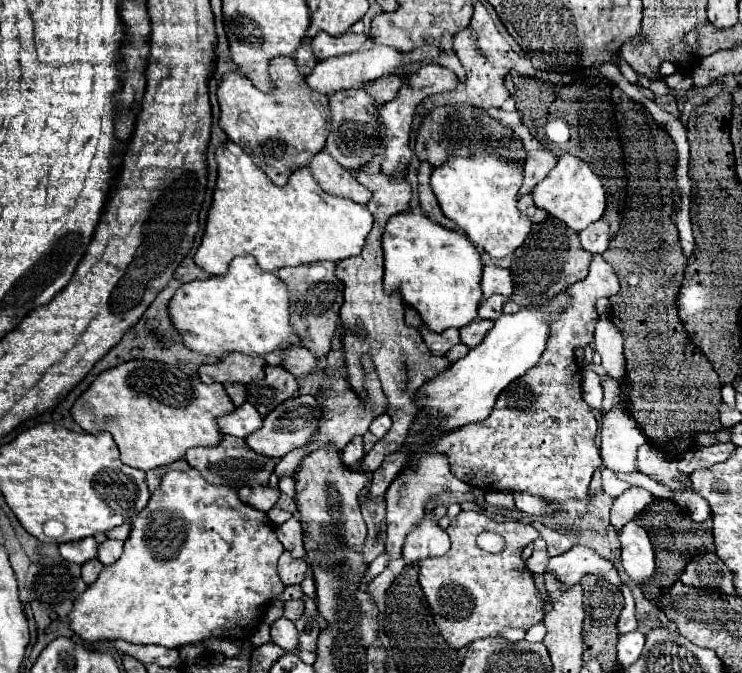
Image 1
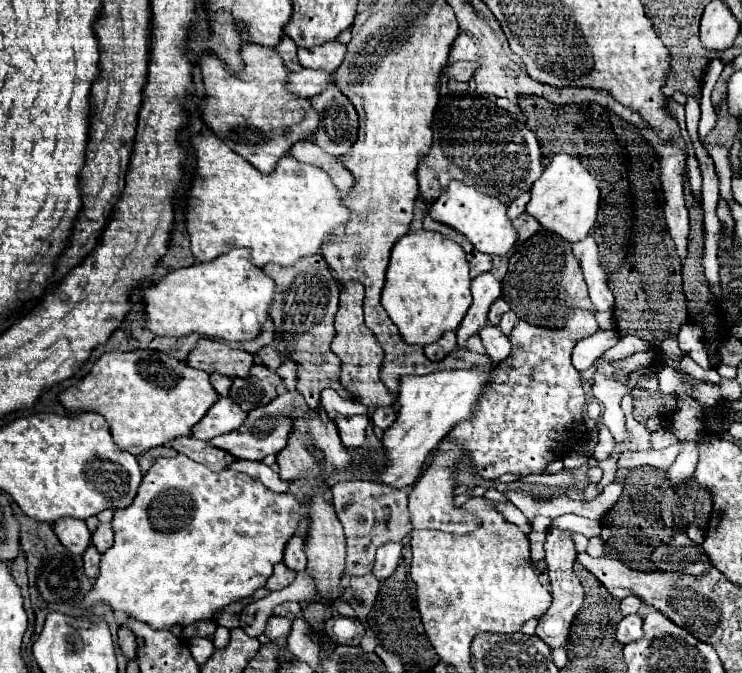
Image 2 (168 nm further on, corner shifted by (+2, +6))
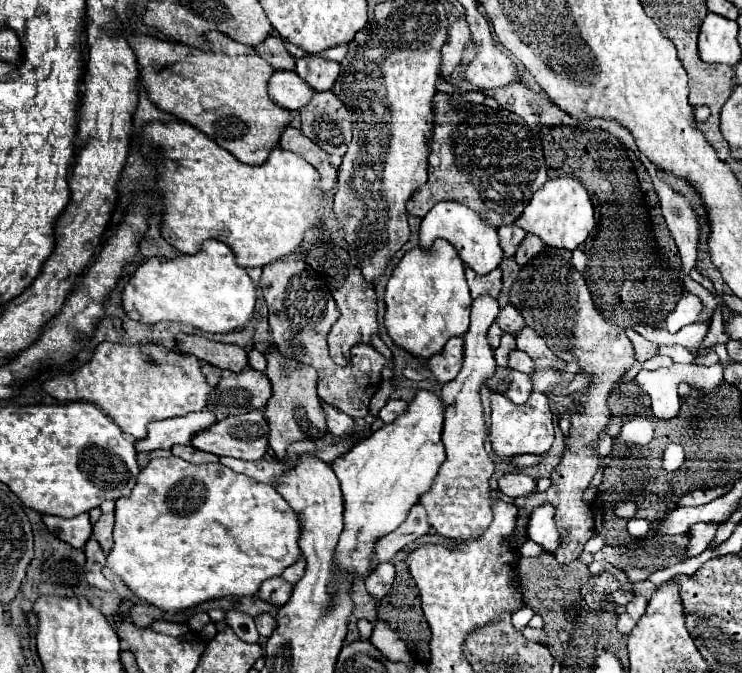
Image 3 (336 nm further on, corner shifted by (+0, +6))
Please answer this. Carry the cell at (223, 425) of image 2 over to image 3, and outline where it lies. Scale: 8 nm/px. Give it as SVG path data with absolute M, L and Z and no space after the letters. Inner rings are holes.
M196 411L186 417L174 417L158 423L150 423L146 439L134 443L136 451L154 451L154 449L172 449L174 445L190 443L192 435L216 423L216 415L206 411Z

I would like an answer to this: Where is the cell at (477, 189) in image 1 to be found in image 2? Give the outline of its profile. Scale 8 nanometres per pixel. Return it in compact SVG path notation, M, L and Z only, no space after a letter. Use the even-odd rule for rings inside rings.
M452 179L452 183L448 183L448 187L440 193L440 197L430 205L430 215L432 219L464 233L478 251L488 255L506 255L518 239L518 233L512 221L508 219L506 209L508 205L502 203L500 199L480 193L476 187L466 185L460 179Z

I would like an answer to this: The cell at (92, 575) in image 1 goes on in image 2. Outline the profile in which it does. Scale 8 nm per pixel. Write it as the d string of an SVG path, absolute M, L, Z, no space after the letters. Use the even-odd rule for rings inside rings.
M90 545L86 549L86 553L84 553L84 571L92 579L98 577L98 571L100 571L100 553L96 551L94 545Z

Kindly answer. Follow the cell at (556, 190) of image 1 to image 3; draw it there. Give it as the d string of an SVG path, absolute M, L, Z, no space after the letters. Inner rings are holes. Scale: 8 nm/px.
M574 177L550 179L540 191L534 193L524 213L516 221L518 221L518 227L522 227L526 233L540 237L548 247L558 247L568 251L574 251L576 247L580 247L596 225L592 201L584 185Z

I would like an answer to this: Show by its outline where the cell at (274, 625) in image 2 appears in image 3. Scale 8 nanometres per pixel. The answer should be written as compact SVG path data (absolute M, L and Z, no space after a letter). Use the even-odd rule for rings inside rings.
M270 613L256 615L256 617L254 617L254 623L256 623L258 633L260 633L260 635L264 635L264 637L270 637L270 635L272 635L272 631L274 631L274 625L276 625L276 621L274 621L274 617L272 617Z

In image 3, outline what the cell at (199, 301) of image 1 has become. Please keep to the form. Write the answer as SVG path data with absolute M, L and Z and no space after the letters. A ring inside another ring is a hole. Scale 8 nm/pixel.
M220 241L202 243L194 255L176 259L150 257L130 275L122 291L122 309L140 323L180 321L210 333L228 333L244 327L254 311L256 289L246 269L236 265L234 253Z

